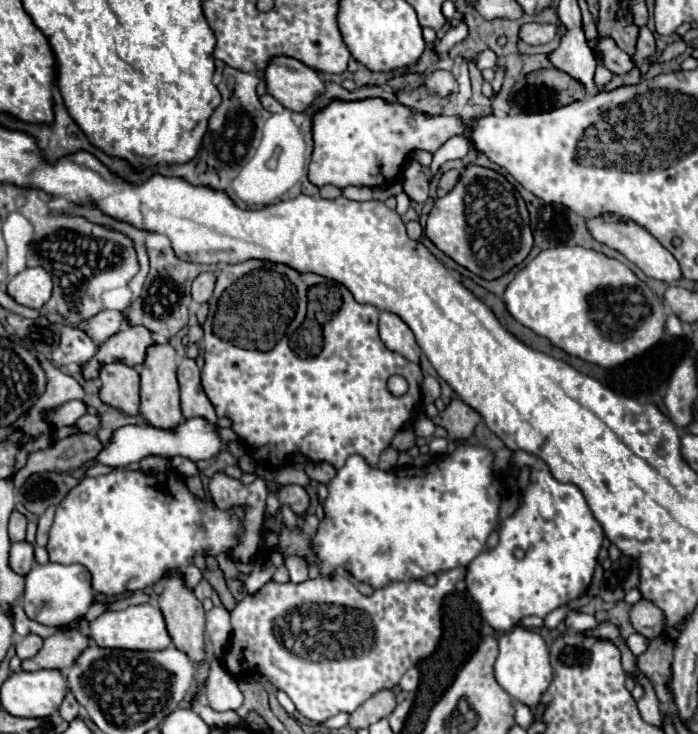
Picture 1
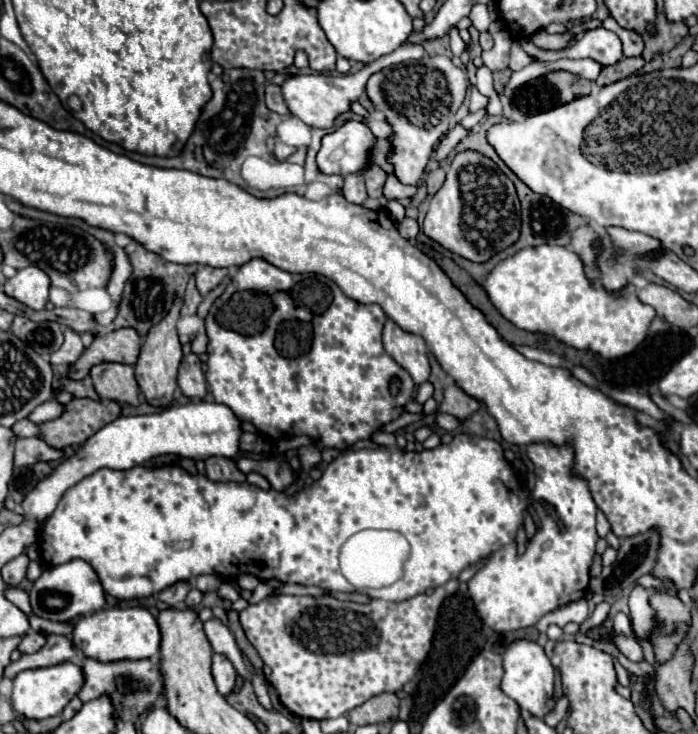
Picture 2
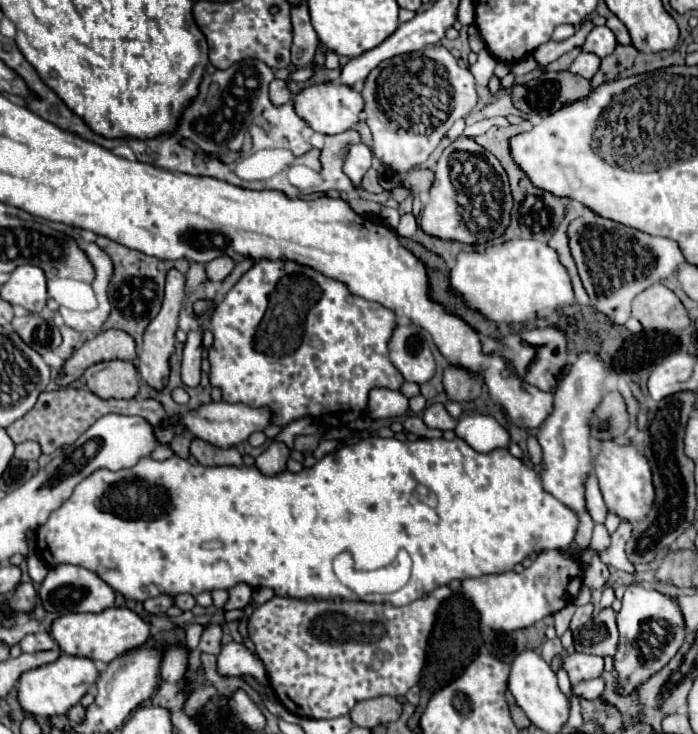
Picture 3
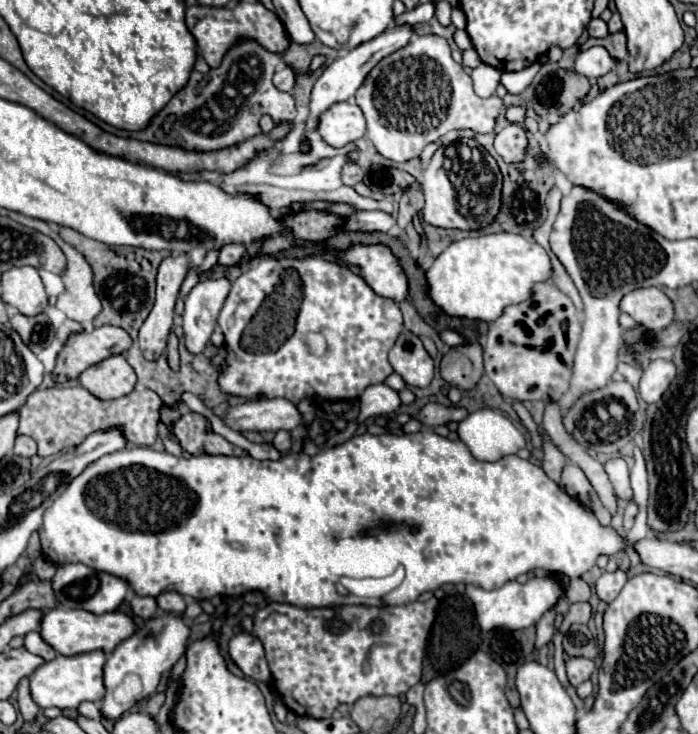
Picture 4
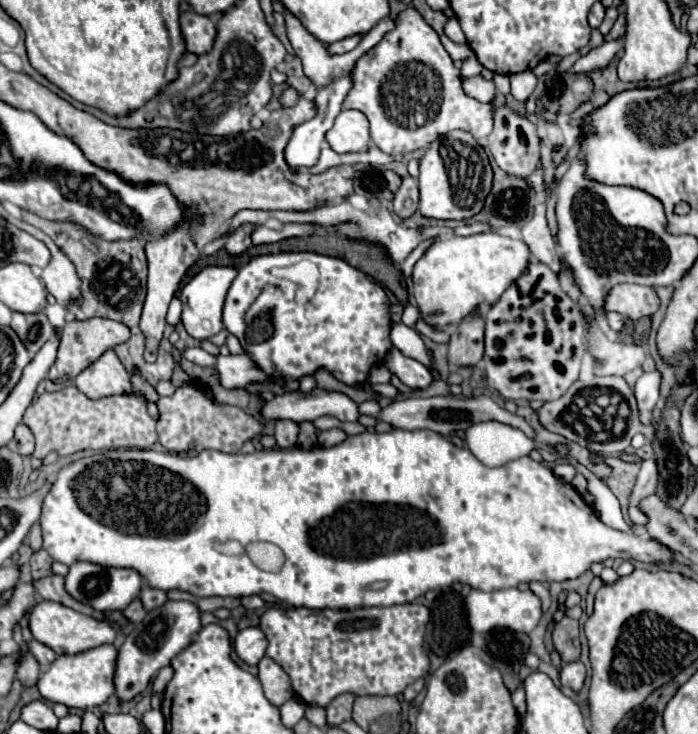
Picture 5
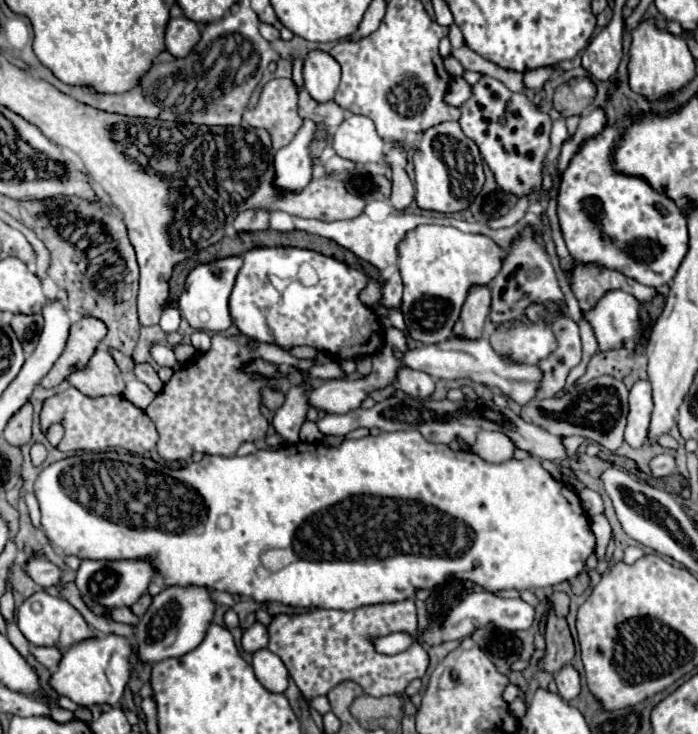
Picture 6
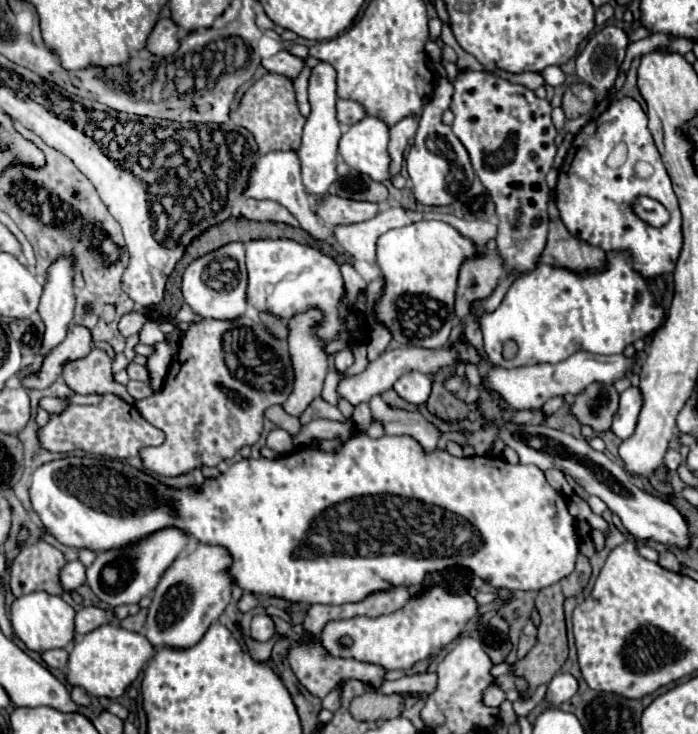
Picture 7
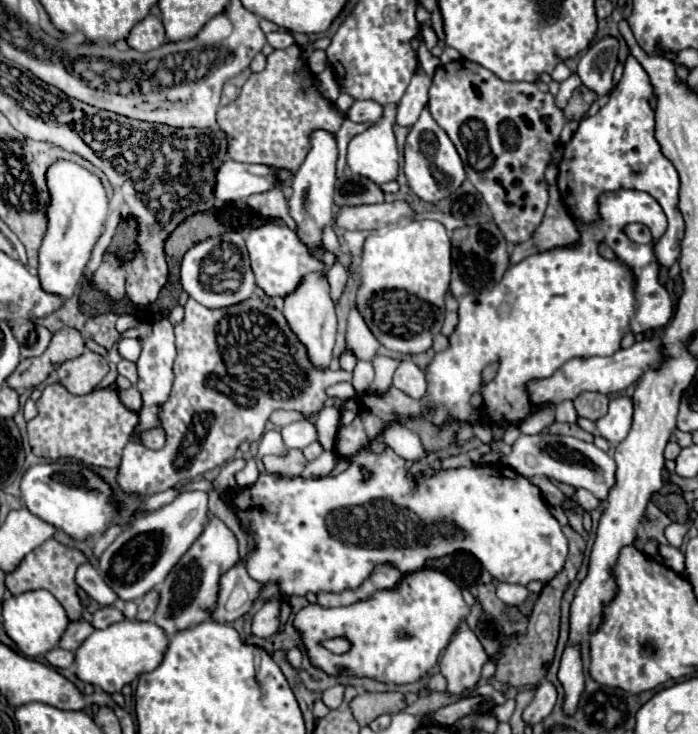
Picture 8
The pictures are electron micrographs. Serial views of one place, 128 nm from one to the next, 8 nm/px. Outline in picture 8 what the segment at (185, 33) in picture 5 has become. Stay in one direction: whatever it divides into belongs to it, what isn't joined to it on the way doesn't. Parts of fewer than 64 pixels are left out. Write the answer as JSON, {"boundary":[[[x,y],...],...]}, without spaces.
{"boundary":[[[148,14],[130,30],[126,42],[130,48],[138,52],[150,52],[154,48],[160,48],[166,42],[166,34],[164,34],[164,26],[160,18]]]}

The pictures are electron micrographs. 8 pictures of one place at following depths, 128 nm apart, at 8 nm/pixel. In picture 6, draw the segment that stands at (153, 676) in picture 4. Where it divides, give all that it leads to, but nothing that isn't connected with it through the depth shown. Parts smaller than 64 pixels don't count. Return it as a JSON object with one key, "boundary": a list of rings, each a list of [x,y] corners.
{"boundary":[[[166,586],[160,594],[152,598],[150,608],[136,624],[136,640],[138,654],[144,662],[160,662],[172,658],[174,654],[184,656],[194,650],[214,618],[214,600],[210,598],[210,590],[204,586]]]}

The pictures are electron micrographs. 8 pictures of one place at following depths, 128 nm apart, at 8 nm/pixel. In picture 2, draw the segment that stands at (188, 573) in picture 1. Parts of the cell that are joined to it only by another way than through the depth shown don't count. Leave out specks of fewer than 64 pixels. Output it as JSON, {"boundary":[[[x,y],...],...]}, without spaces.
{"boundary":[[[176,582],[174,586],[162,590],[162,592],[158,594],[158,600],[166,602],[166,604],[170,604],[170,606],[178,606],[178,604],[184,602],[188,590],[190,590],[190,582]]]}

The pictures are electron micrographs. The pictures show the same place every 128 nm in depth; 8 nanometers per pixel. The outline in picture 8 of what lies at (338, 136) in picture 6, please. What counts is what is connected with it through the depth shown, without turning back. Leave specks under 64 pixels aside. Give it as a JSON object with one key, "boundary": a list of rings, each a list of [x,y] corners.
{"boundary":[[[386,104],[384,106],[384,118],[376,122],[372,128],[366,132],[354,136],[348,144],[348,168],[364,178],[370,178],[374,184],[386,184],[398,178],[398,148],[396,148],[396,138],[392,132],[392,124],[396,120],[396,104]]]}

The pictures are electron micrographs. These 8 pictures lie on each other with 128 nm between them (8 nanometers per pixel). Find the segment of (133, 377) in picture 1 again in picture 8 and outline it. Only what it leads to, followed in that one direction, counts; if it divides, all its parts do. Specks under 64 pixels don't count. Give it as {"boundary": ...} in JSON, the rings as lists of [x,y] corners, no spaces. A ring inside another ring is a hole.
{"boundary":[[[86,350],[78,358],[66,360],[58,368],[58,378],[60,378],[60,384],[70,394],[84,396],[102,382],[106,372],[108,372],[108,362],[100,354]],[[128,388],[124,392],[120,392],[120,400],[126,408],[130,410],[138,410],[138,406],[142,404],[142,398],[140,398],[140,392],[136,388]]]}

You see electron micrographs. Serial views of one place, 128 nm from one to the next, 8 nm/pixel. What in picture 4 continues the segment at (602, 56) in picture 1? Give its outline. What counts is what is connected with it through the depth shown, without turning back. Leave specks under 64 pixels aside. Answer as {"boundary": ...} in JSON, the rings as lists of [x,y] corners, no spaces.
{"boundary":[[[592,18],[588,24],[588,32],[592,38],[604,38],[604,36],[608,36],[608,26],[602,18]]]}

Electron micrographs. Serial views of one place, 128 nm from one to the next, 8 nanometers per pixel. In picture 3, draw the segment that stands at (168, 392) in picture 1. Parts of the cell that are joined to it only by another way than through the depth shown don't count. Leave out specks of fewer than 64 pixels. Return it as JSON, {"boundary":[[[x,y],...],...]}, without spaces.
{"boundary":[[[172,268],[166,276],[166,290],[164,290],[164,302],[162,302],[162,308],[158,312],[158,316],[148,324],[146,332],[144,332],[144,344],[142,344],[142,354],[140,354],[140,366],[138,366],[138,372],[140,372],[140,378],[150,384],[152,388],[160,390],[166,386],[168,382],[168,374],[170,374],[170,356],[174,352],[174,334],[176,334],[176,328],[178,328],[178,310],[180,310],[180,304],[182,304],[182,298],[184,298],[184,274],[176,268]]]}

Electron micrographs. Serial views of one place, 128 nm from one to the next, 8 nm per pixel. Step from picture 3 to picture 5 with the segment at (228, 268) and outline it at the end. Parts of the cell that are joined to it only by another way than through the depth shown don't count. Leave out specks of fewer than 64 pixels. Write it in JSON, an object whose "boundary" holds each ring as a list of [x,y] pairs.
{"boundary":[[[242,224],[238,226],[230,236],[228,236],[228,244],[226,244],[226,250],[230,254],[242,254],[244,250],[248,250],[252,246],[252,240],[250,240],[250,234],[254,230],[254,224]]]}

